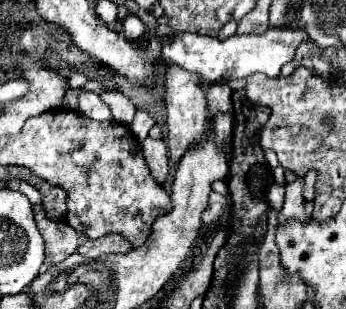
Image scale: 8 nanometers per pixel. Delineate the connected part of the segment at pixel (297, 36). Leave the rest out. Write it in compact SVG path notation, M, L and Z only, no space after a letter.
M270 28L264 34L246 34L238 36L234 34L232 38L220 42L214 36L200 36L200 34L190 34L190 32L178 32L176 36L160 36L162 44L162 60L166 64L178 64L188 72L196 72L202 82L218 82L222 76L228 80L236 78L246 78L254 72L262 72L270 78L276 78L280 74L280 68L292 60L296 48L300 42L310 40L304 30L282 30L280 28Z

